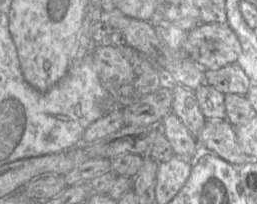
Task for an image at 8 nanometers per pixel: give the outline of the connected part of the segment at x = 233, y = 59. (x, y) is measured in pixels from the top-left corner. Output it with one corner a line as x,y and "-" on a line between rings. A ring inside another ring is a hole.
200,24
187,33
183,51
202,69
216,71
237,62
241,45
228,24

